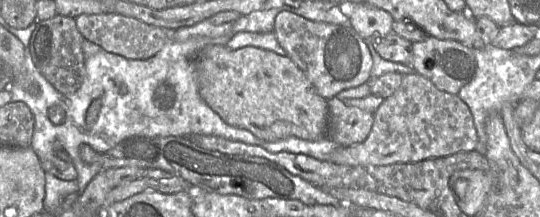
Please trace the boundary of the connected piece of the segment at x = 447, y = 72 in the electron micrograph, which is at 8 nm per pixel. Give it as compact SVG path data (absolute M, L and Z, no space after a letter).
M428 36L425 40L412 44L412 68L416 74L428 79L440 91L458 95L460 89L468 84L476 72L474 50L454 40L440 40Z

